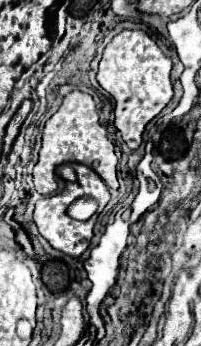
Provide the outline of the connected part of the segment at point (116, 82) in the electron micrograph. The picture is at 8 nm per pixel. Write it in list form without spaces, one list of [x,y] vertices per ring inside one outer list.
[[[121,31],[103,51],[99,71],[99,85],[115,99],[115,127],[123,141],[137,149],[145,125],[163,111],[173,97],[171,83],[171,59],[157,47],[157,43],[145,31]]]

